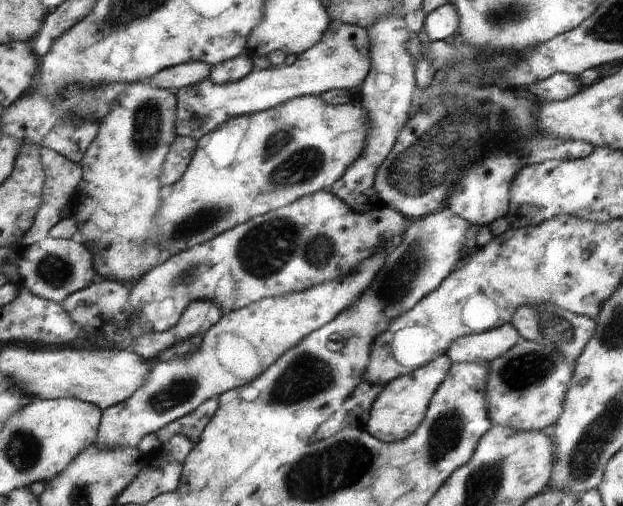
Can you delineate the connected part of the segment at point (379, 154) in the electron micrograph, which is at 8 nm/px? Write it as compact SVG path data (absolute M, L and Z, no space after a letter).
M392 16L368 26L374 47L371 49L372 66L366 80L363 82L362 106L370 115L371 128L368 129L367 148L360 157L334 185L330 191L336 198L347 203L353 211L360 213L377 211L386 207L376 189L376 177L379 168L390 156L400 133L410 121L414 111L412 96L418 90L415 72L415 59L408 51L408 24L403 16Z

